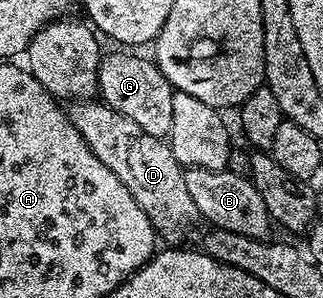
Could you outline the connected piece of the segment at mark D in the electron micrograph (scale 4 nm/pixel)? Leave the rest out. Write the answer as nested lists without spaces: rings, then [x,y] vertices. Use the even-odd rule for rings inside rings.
[[[97,99],[70,104],[67,112],[71,123],[83,135],[87,147],[95,151],[95,159],[107,167],[135,195],[135,203],[143,207],[147,219],[151,219],[158,238],[166,246],[177,247],[199,221],[199,214],[191,194],[187,192],[185,169],[175,159],[168,140],[147,135],[139,123],[119,115],[111,106]]]

